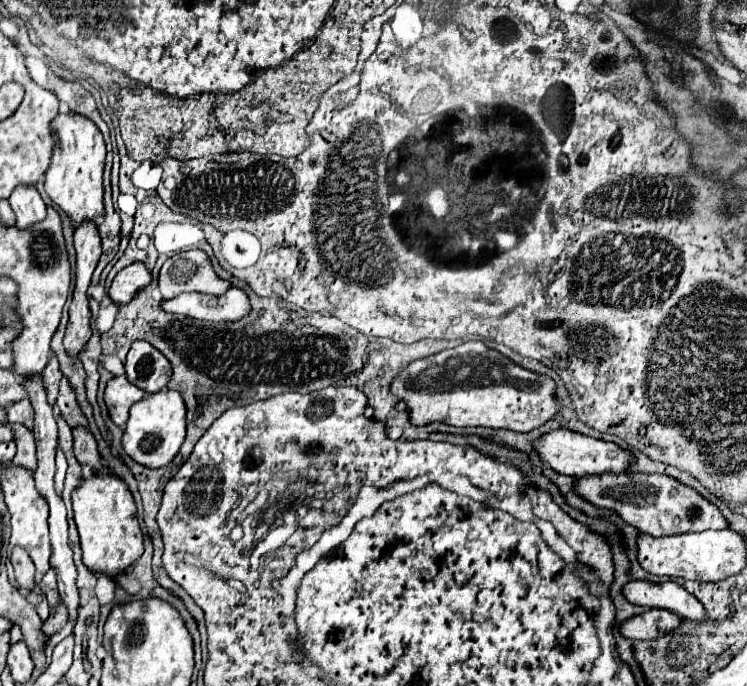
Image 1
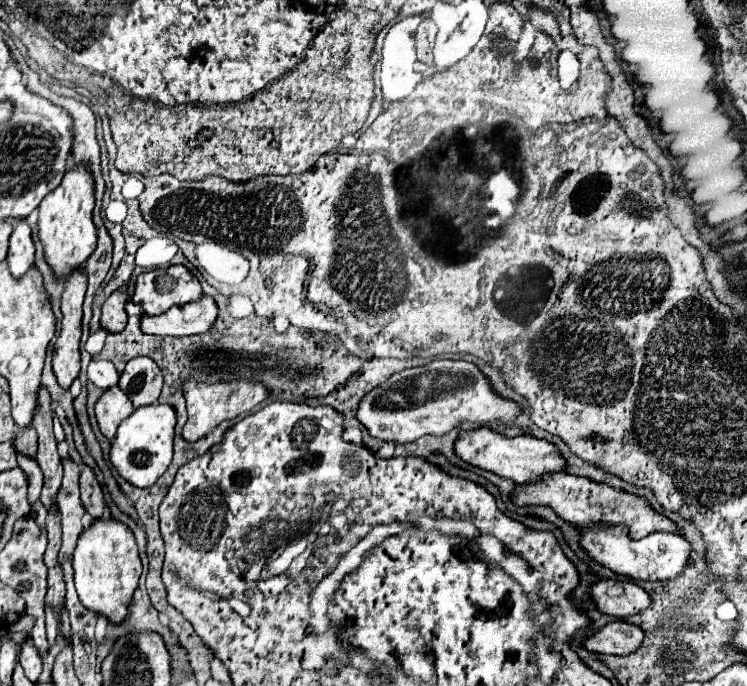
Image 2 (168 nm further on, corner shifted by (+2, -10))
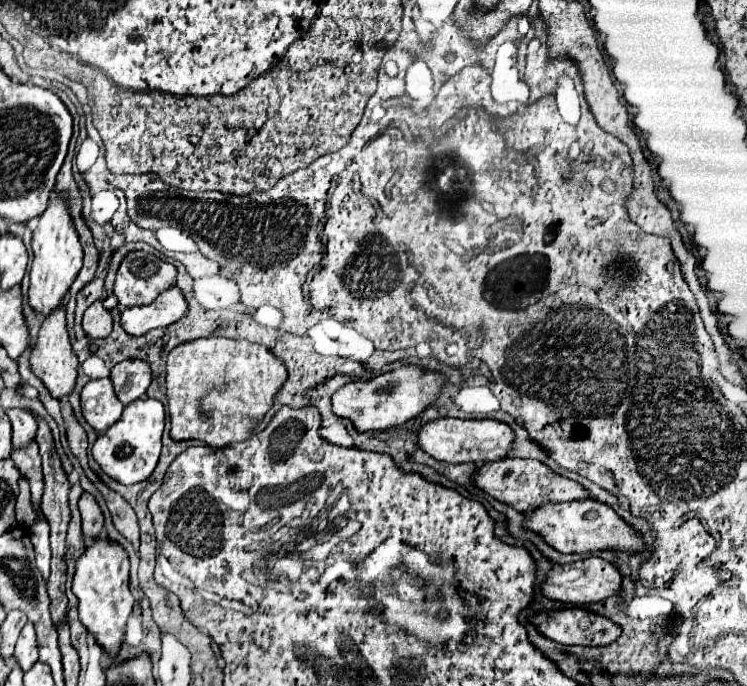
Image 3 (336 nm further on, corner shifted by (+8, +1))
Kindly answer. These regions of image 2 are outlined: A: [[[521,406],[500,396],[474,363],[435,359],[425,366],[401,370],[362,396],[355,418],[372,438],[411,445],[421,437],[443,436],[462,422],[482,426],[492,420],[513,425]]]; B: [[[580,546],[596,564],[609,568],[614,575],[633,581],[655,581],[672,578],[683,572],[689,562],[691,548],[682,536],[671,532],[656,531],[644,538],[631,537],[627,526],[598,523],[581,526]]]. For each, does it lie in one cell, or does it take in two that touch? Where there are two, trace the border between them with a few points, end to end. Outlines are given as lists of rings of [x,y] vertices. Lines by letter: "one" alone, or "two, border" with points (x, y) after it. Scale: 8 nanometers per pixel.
A: one
B: one

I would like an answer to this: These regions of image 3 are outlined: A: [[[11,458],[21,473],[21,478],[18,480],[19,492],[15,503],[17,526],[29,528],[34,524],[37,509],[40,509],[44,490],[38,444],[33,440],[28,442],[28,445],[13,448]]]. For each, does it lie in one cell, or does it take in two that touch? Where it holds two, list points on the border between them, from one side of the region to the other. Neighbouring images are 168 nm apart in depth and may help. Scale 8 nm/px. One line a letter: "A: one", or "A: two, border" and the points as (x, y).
A: two, border (21, 476), (29, 484), (30, 500), (35, 511)

